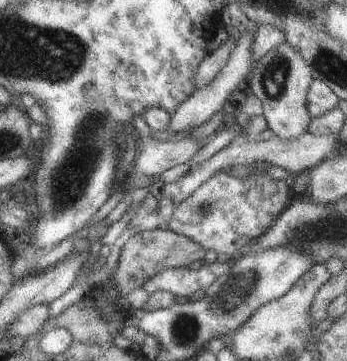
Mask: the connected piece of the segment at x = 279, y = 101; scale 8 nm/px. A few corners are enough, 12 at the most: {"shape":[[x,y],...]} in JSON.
{"shape":[[286,43],[252,65],[274,137],[308,131],[312,69]]}

